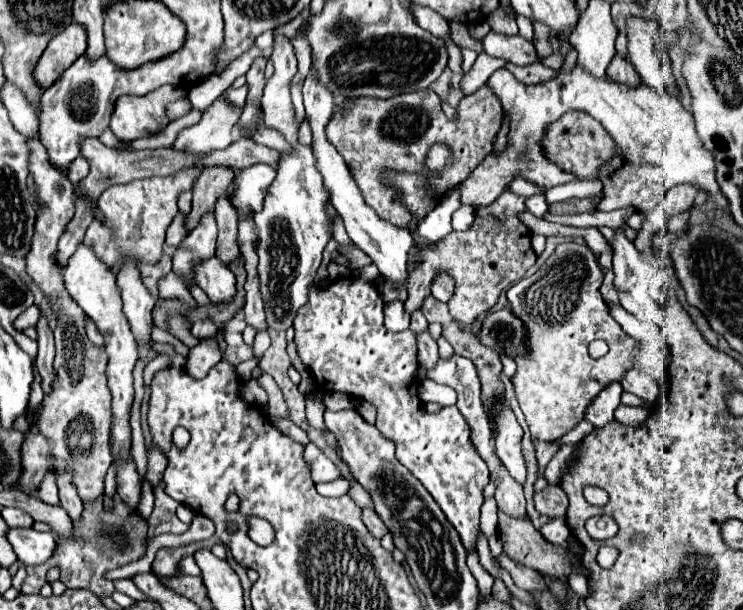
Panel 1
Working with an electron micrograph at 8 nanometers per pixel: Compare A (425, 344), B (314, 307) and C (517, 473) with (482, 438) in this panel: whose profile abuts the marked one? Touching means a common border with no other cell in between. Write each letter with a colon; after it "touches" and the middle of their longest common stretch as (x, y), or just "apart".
A: touches (433, 367)
B: touches (470, 436)
C: touches (495, 448)

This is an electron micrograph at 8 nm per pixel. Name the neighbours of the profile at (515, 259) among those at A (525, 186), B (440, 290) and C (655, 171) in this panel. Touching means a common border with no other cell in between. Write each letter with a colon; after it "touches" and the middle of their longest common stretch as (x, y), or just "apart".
A: touches (516, 193)
B: touches (449, 278)
C: touches (493, 201)

